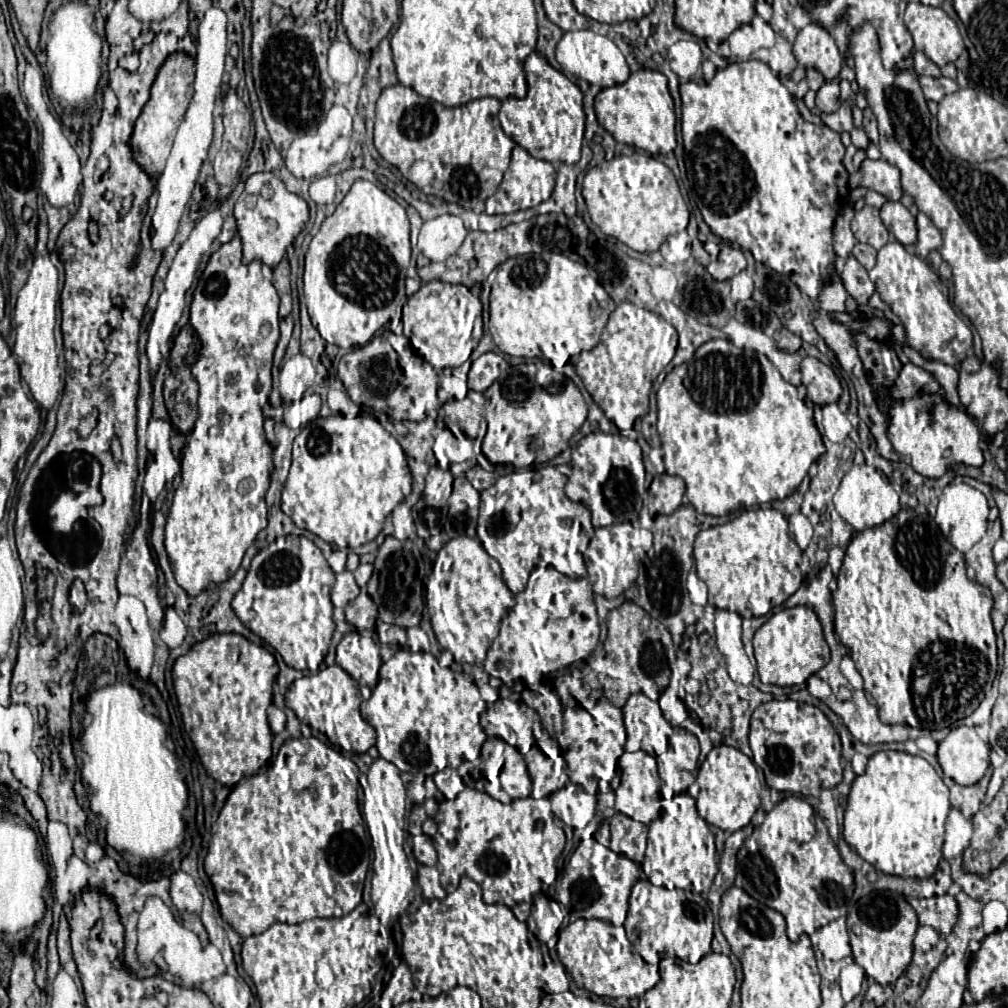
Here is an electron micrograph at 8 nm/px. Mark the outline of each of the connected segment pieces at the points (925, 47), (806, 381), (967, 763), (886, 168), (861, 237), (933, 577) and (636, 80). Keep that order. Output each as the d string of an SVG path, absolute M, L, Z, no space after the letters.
M911 2L905 10L905 26L913 36L915 50L923 50L939 68L955 62L965 48L955 20L941 8Z
M803 358L801 374L803 374L803 386L807 388L807 398L813 400L813 404L825 406L841 398L843 390L839 378L829 366L819 362L817 358Z
M957 726L939 742L937 760L943 774L963 786L971 786L987 772L989 746L975 728Z
M865 158L861 162L861 168L849 176L849 184L861 186L867 190L875 190L875 192L883 194L887 200L899 200L901 198L899 170L895 170L895 166L891 166L885 160Z
M865 206L859 212L855 212L851 230L859 242L871 244L875 250L889 242L889 232L879 218L879 210L873 206Z
M901 508L899 514L895 514L891 520L867 528L863 532L857 532L849 546L845 548L843 564L837 574L837 590L833 592L833 608L835 608L835 620L833 620L833 630L837 632L841 644L849 650L849 656L853 658L859 674L865 680L865 690L877 700L879 716L887 724L909 724L915 728L925 728L925 730L941 730L947 726L953 726L953 722L969 716L979 702L985 698L985 694L991 690L993 678L997 676L997 646L995 646L995 632L991 624L991 606L993 598L991 592L985 586L979 586L977 582L969 580L965 574L965 558L955 546L943 538L943 532L935 524L935 520L927 512L919 512L915 508Z
M641 68L631 72L627 82L611 88L603 88L595 96L595 114L597 122L617 140L623 144L633 142L637 148L655 154L673 152L677 146L675 140L675 110L673 98L667 90L667 78L649 68Z

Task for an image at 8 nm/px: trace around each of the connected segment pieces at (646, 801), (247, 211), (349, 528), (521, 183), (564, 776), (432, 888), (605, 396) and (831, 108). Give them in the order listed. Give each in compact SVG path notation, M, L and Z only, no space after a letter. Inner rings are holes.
M647 736L645 744L643 744L643 751L635 750L635 752L625 752L621 758L619 758L619 768L621 768L621 784L619 788L615 790L615 810L637 820L637 822L643 822L643 824L649 824L653 822L659 812L661 812L661 796L659 796L659 774L657 774L657 764L655 764L655 758L653 756L658 756L665 752L669 747L669 738L667 742L665 740L655 740L653 736ZM655 748L655 752L653 752ZM651 755L651 756L649 756Z
M259 172L247 178L245 190L235 202L235 224L237 234L243 244L243 264L251 264L259 260L263 266L271 270L281 262L285 256L287 246L295 240L295 236L305 228L309 220L309 206L297 194L291 194L279 178L271 172Z
M335 414L309 422L297 434L293 442L293 464L281 494L281 510L297 527L339 546L339 550L353 550L371 542L381 532L385 518L411 494L411 482L413 478L401 444L373 416L347 418Z
M515 146L513 156L511 156L511 166L505 172L503 182L497 188L497 192L487 200L485 212L487 214L511 214L517 210L535 208L551 196L553 186L555 186L555 168L551 166L551 162L537 160L527 150L523 150L521 146Z
M547 738L535 742L535 746L531 746L525 754L525 760L533 780L533 798L545 798L570 782L567 764L557 740Z
M419 866L419 872L417 872L417 882L423 890L423 896L429 900L429 898L437 898L437 900L443 900L447 896L447 892L441 888L439 884L439 870L435 866Z
M621 302L609 316L601 342L589 352L571 356L569 362L558 371L579 387L588 407L589 402L597 404L619 430L631 430L635 420L647 414L653 380L673 360L675 348L677 330L671 324L667 324L655 312L639 308L631 302ZM577 358L579 362L576 364Z
M831 80L825 82L819 90L817 90L817 108L825 114L835 112L839 108L841 100L839 100L839 82Z

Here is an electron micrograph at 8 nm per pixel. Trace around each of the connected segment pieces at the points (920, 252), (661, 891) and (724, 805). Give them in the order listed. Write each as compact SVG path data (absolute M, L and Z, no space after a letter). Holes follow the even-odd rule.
M919 212L917 214L917 242L915 242L915 254L921 258L927 258L931 250L937 250L941 246L943 238L939 230L931 224L931 220Z
M639 880L629 897L629 908L627 919L624 924L629 940L635 944L637 952L641 954L641 958L647 962L651 978L655 978L657 984L661 980L659 974L659 962L665 956L677 956L689 964L697 964L705 954L711 952L711 940L713 940L713 914L711 908L707 904L707 900L703 900L701 894L691 892L691 890L667 890L667 888L653 886L647 880ZM639 923L639 935L634 934L634 929Z
M727 744L715 746L707 754L705 762L699 766L695 782L699 786L699 794L695 800L699 816L707 824L717 826L725 832L737 832L745 828L751 822L751 816L759 808L761 782L757 776L757 768L751 762L751 758L747 758L741 750L733 746L727 746Z

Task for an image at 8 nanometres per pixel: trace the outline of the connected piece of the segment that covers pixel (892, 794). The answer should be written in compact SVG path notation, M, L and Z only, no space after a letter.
M879 750L869 758L865 774L851 784L843 838L863 860L885 874L929 878L943 858L941 846L949 806L949 790L925 758L897 750Z

